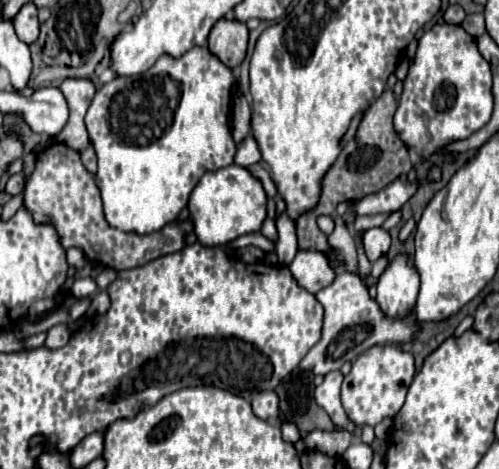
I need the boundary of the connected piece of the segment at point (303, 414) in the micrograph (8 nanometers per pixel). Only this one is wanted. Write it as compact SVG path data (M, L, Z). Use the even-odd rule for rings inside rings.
M294 370L284 382L276 388L280 398L280 418L274 420L280 424L282 420L288 420L298 426L302 438L306 438L312 430L332 430L334 424L320 410L312 398L312 374Z

